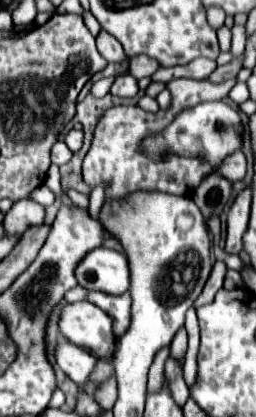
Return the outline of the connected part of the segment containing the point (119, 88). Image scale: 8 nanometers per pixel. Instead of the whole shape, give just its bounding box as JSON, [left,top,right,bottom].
[110,74,138,98]

